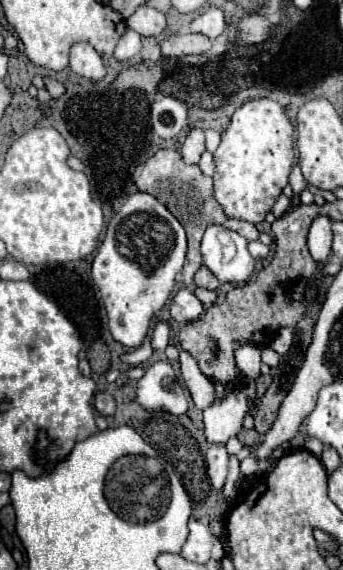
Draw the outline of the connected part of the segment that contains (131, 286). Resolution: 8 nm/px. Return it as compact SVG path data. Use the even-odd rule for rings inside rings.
M146 192L132 194L110 220L106 238L100 244L96 258L92 262L92 280L96 282L102 294L106 314L108 314L110 334L118 344L126 348L138 348L144 342L154 314L164 308L166 300L172 294L176 274L182 270L184 260L186 260L186 234L184 234L182 224L154 196Z

